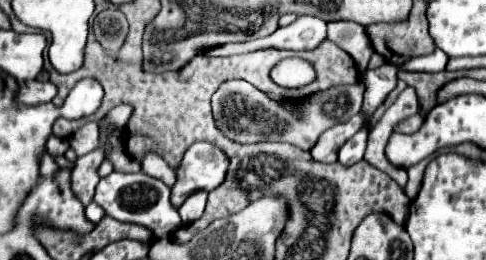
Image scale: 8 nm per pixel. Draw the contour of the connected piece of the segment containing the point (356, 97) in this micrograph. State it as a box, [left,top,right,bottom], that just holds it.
[211,80,365,150]

